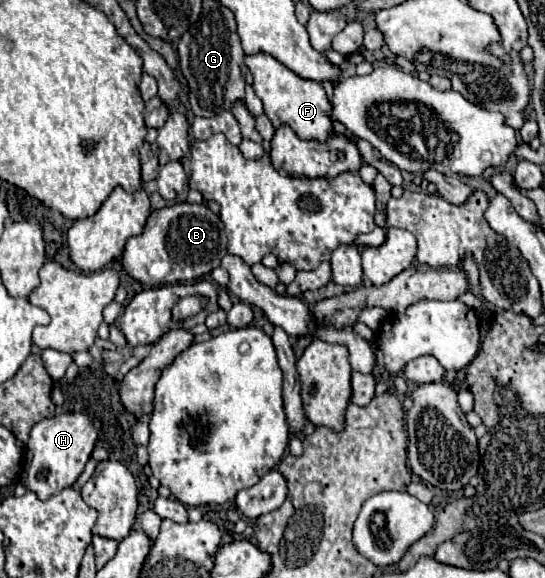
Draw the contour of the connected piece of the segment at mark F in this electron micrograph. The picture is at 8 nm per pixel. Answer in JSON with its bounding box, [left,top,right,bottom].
[246,54,332,140]

